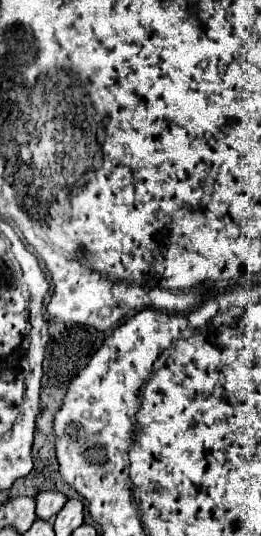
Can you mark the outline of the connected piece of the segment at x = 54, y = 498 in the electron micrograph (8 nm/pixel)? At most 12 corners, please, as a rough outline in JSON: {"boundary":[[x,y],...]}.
{"boundary":[[60,492],[36,494],[36,518],[50,520],[66,504]]}

